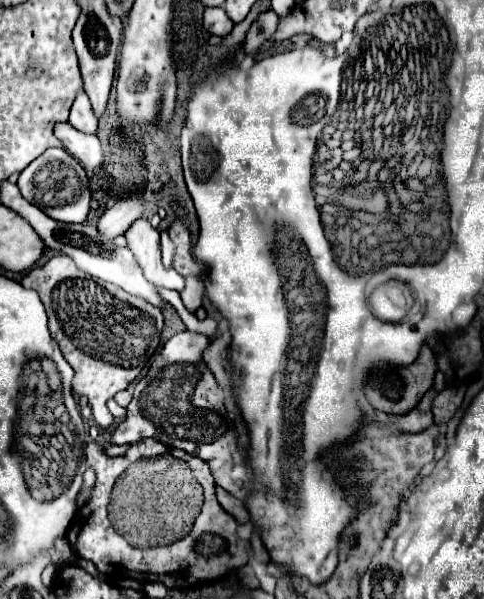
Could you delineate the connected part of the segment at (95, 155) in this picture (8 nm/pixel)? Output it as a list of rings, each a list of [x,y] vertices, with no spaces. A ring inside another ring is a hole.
[[[57,123],[55,125],[55,135],[61,139],[65,151],[73,155],[85,169],[95,171],[103,165],[103,151],[97,135],[81,133],[73,129],[69,123]]]

